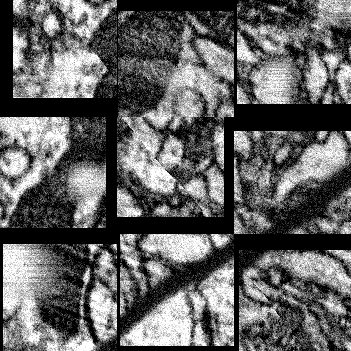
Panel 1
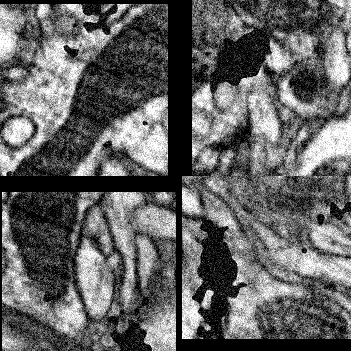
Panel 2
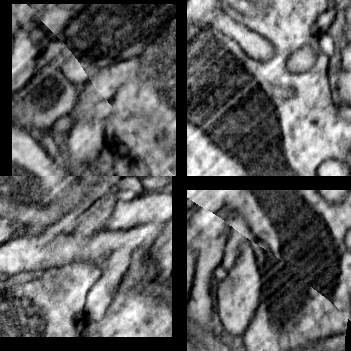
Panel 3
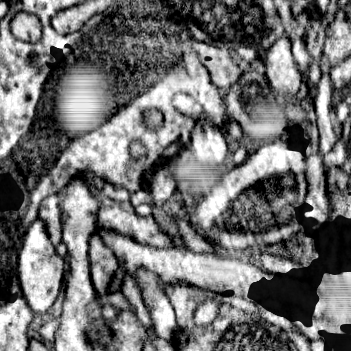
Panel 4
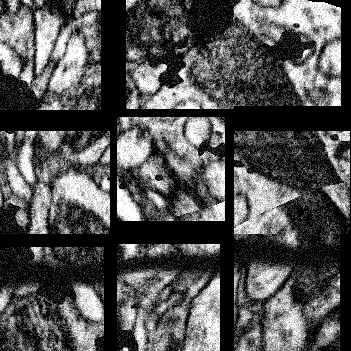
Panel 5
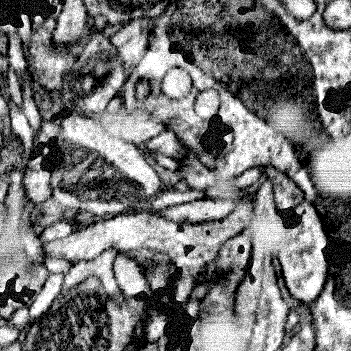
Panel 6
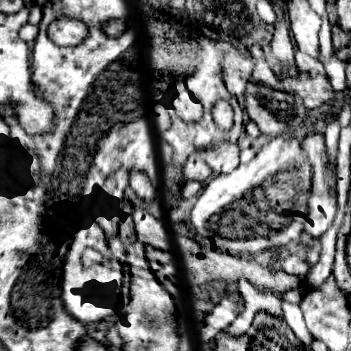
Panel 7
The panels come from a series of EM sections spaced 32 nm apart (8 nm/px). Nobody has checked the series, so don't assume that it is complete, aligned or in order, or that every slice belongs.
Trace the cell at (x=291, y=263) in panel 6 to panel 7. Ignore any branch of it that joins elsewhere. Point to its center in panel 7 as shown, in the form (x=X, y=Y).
(x=91, y=272)

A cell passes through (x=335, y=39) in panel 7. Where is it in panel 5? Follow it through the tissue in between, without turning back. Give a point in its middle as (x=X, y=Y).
(x=15, y=30)

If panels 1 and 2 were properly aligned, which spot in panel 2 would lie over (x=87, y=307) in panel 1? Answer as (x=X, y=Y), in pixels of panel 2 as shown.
(x=76, y=269)

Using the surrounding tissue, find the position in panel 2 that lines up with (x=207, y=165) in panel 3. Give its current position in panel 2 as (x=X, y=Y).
(x=142, y=130)

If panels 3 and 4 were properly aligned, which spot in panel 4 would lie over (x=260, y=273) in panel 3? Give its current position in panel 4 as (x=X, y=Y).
(x=22, y=247)

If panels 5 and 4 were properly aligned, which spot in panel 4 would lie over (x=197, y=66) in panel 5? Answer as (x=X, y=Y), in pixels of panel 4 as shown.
(x=182, y=49)

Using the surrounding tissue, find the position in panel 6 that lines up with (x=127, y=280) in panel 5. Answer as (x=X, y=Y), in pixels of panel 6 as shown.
(x=170, y=251)

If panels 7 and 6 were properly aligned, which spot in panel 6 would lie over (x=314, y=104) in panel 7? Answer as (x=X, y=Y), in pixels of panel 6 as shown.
(x=46, y=86)

